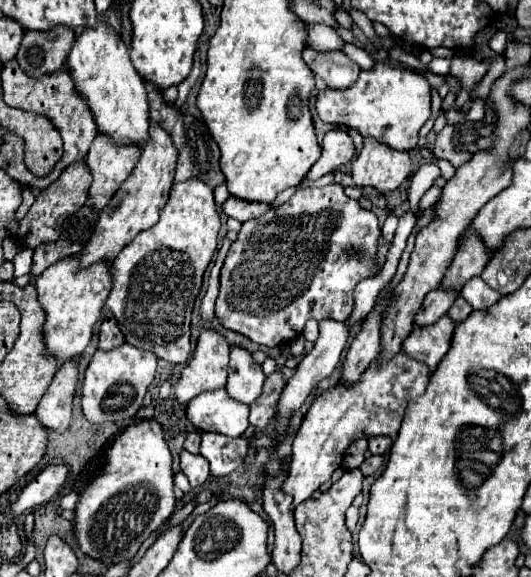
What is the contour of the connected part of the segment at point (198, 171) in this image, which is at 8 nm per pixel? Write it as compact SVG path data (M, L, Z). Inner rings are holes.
M146 82L146 90L148 90L148 100L150 100L150 120L160 124L164 130L170 132L172 142L176 144L176 150L178 150L174 182L184 182L188 178L198 178L198 180L204 180L212 188L224 184L224 174L222 174L220 162L218 162L220 160L220 150L218 150L216 142L212 140L206 124L202 120L192 118L192 116L182 116L178 110L174 110L174 106L164 104L162 92L156 92L152 88L152 84L148 84L148 82Z

